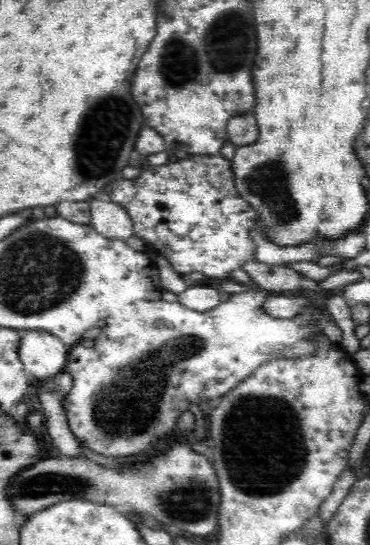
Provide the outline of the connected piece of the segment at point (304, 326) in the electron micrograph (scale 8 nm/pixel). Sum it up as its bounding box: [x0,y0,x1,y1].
[64,287,325,459]

